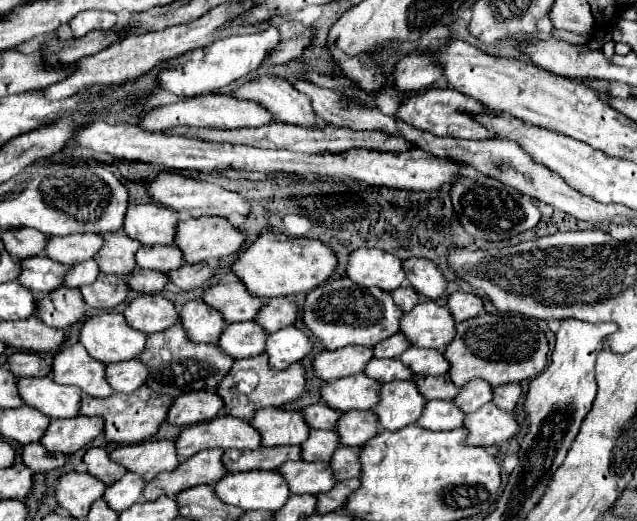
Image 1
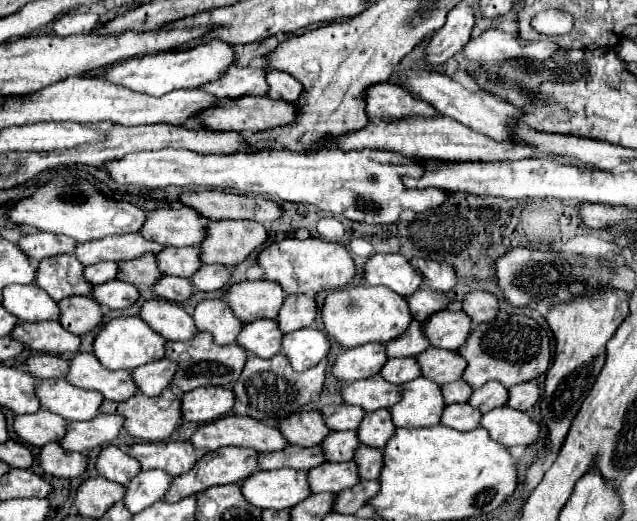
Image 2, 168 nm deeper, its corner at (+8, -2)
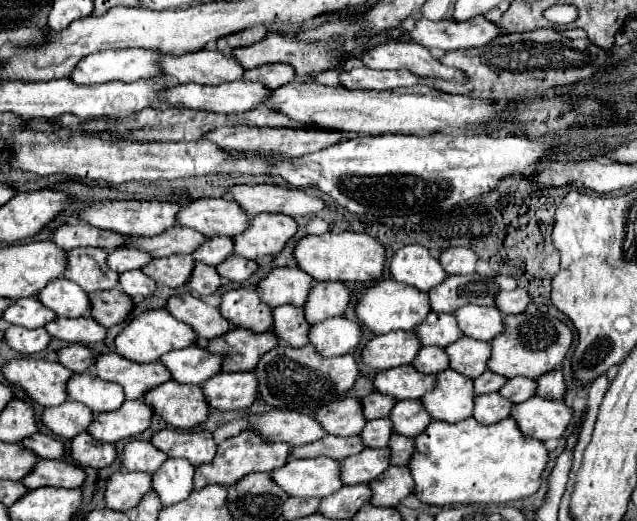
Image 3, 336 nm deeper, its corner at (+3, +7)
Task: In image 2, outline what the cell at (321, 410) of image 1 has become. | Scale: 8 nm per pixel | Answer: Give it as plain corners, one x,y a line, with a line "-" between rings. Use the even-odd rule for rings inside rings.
330,405
322,407
320,413
324,415
324,423
332,427
332,431
346,431
346,429
356,429
360,419
364,417
364,411
354,405

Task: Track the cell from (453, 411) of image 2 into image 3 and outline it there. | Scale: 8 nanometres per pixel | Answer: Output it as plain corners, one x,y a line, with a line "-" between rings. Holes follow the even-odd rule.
483,394
477,396
473,418
481,424
493,424
511,416
513,402
507,402
501,394

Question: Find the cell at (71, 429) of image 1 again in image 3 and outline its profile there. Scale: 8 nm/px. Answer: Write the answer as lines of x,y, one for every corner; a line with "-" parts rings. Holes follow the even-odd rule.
127,400
115,412
97,414
89,434
99,442
119,442
145,432
151,426
153,408
143,400

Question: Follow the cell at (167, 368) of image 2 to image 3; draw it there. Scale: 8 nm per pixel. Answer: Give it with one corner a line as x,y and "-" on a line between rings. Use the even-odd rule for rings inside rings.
199,346
171,350
169,354
161,356
161,362
171,370
173,380
197,386
219,374
223,366
221,354
213,354

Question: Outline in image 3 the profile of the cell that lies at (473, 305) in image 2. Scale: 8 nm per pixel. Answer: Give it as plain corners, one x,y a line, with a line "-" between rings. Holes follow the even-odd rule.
517,288
517,290
511,290
511,292
499,292
497,298
495,298
495,306
507,314
507,316
513,316
513,314
521,314
527,310
527,306
531,304
531,296
529,292
525,292
523,288

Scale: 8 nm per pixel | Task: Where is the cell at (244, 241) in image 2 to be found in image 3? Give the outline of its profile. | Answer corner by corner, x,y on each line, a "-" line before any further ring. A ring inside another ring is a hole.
257,214
251,226
235,236
235,254
257,260
261,256
279,254
295,236
297,222
285,214

